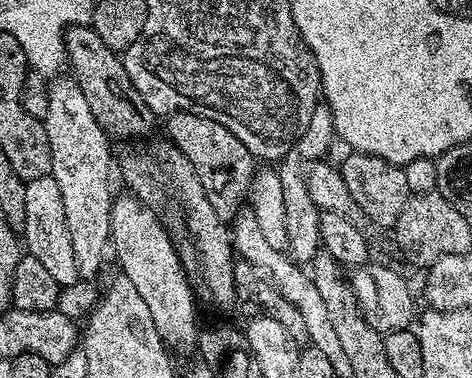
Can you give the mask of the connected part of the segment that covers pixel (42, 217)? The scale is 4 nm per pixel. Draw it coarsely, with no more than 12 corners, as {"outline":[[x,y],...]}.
{"outline":[[57,180],[27,183],[26,253],[61,288],[80,279]]}

